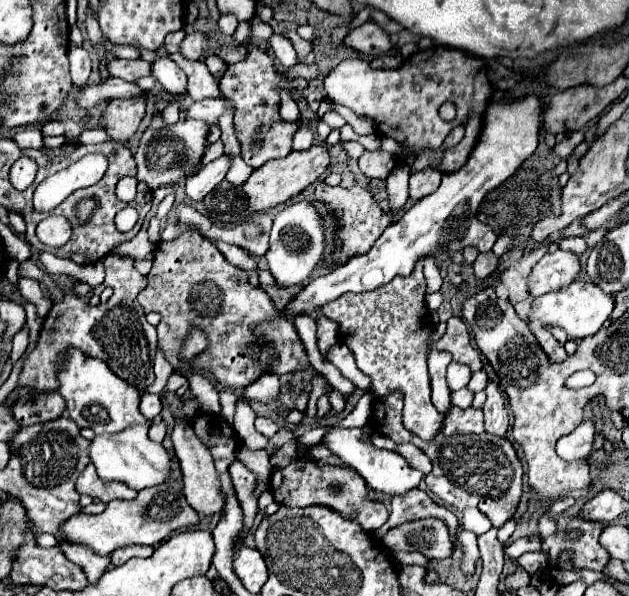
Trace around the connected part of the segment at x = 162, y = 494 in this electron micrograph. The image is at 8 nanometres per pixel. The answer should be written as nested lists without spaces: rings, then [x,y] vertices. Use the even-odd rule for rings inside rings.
[[[160,484],[144,488],[142,492],[138,492],[136,500],[112,500],[98,516],[84,512],[76,514],[60,530],[64,532],[64,536],[68,536],[68,540],[72,540],[72,544],[88,544],[96,554],[112,554],[116,548],[128,544],[160,546],[172,532],[196,526],[198,522],[198,512],[186,504],[182,492],[174,490],[168,484]]]

